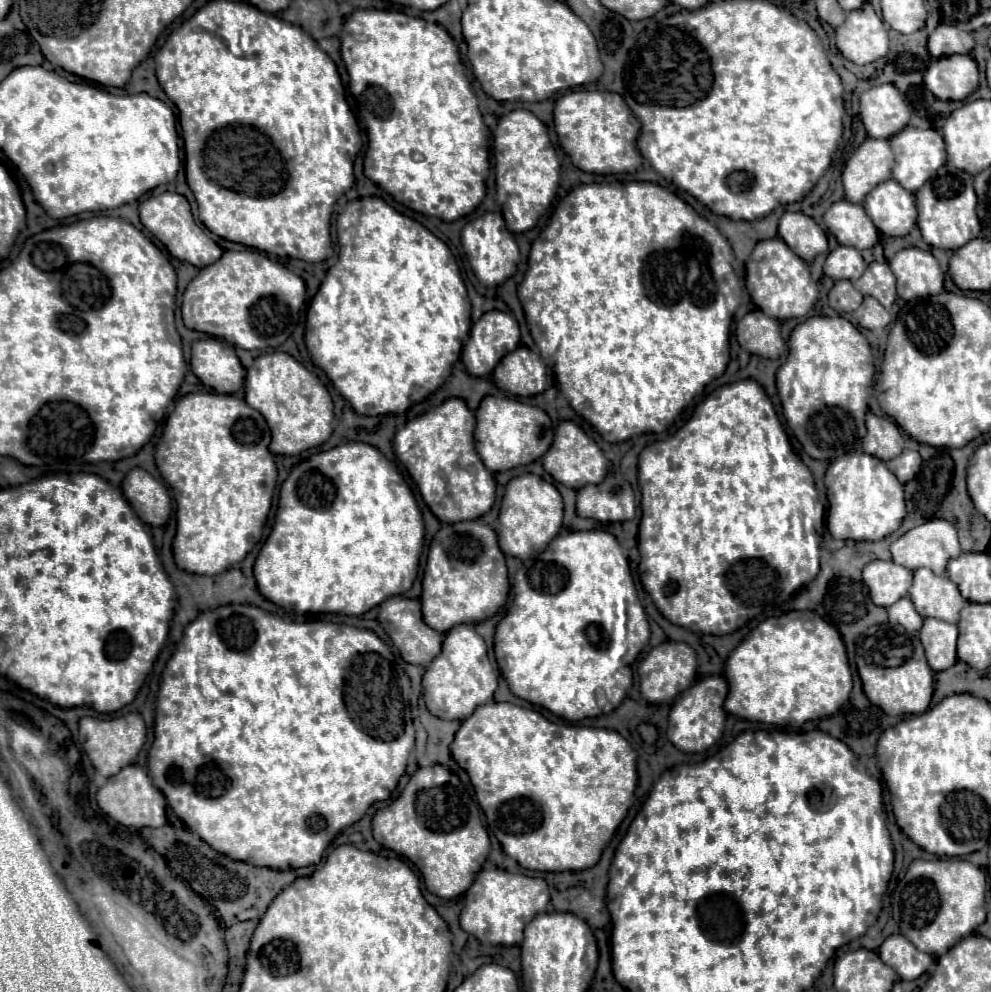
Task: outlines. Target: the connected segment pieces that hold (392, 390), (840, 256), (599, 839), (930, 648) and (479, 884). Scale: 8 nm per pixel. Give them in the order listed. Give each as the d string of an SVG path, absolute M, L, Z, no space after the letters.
M358 198L350 201L346 209L339 214L337 219L337 237L339 244L338 262L328 270L326 278L322 280L316 296L310 302L308 316L306 316L306 348L312 356L312 360L324 370L324 374L330 378L334 388L342 394L350 406L362 414L362 416L384 416L384 414L406 413L414 402L424 400L430 392L434 392L444 378L448 378L452 364L460 358L460 350L464 340L468 338L472 320L470 320L470 300L466 294L466 286L462 282L456 258L452 256L450 248L438 240L434 234L430 234L420 222L396 212L390 204L386 204L382 198Z
M838 246L834 248L826 262L824 262L824 274L832 280L858 280L862 272L866 270L866 264L856 248L850 246Z
M490 702L490 704L482 704L478 706L478 710L474 710L474 714L470 718L466 718L460 726L460 730L456 732L454 742L450 744L452 750L452 758L458 762L460 768L464 768L470 776L470 782L476 790L476 800L482 806L484 814L486 814L486 822L488 828L494 832L494 836L500 840L504 852L514 858L522 868L528 870L538 870L538 872L566 872L566 870L586 870L590 866L594 866L600 860L600 854L604 850L604 846L609 844L612 836L617 831L626 818L630 808L638 803L635 797L635 790L638 782L637 773L637 753L630 742L626 738L622 738L618 732L614 730L606 730L606 728L594 728L579 725L555 724L546 720L542 714L516 706L516 704L508 704L508 702Z
M932 617L923 620L920 642L926 650L926 660L934 672L948 670L956 664L956 624L948 624Z
M482 870L470 890L466 892L466 906L460 914L460 926L464 932L476 936L482 944L516 946L518 934L522 942L522 930L538 912L544 912L550 902L548 886L542 878L530 878L518 872L506 870Z

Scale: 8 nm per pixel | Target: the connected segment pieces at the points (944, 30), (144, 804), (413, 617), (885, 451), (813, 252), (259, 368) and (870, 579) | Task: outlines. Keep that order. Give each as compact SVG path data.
M940 24L928 38L928 50L934 58L950 54L970 54L974 48L972 34L958 30L956 26Z
M126 766L114 778L108 778L108 782L98 790L96 800L98 806L118 824L132 828L158 828L166 824L166 800L162 792L152 784L146 770L142 770L140 766Z
M404 596L388 598L386 602L380 604L378 622L384 628L384 632L390 636L394 646L400 650L400 656L408 664L428 666L438 656L438 650L442 650L442 638L444 636L424 624L422 612L420 612L420 600L410 600L410 598L404 598Z
M866 414L866 438L862 438L862 448L866 454L872 454L884 462L896 458L904 450L904 438L898 426L890 418Z
M784 212L780 218L778 236L806 262L812 262L818 254L828 252L824 230L802 212Z
M286 352L258 356L246 372L244 393L246 404L264 416L272 432L268 448L274 454L300 454L308 448L324 444L332 434L330 422L334 412L326 386Z
M872 560L862 570L862 580L876 606L890 606L904 598L912 586L912 572L886 560Z

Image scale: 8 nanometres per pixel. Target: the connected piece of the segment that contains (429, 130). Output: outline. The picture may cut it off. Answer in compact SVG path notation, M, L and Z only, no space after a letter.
M362 10L352 14L346 24L356 32L344 38L342 60L350 76L348 88L360 104L368 134L364 174L394 196L396 202L414 212L436 216L446 222L470 214L486 196L484 178L488 174L488 150L484 142L488 130L454 40L442 26L402 12Z

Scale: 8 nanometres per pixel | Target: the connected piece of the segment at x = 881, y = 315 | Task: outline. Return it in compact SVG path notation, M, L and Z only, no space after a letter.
M866 296L862 306L854 312L854 318L858 320L860 326L870 328L870 330L878 330L878 328L886 328L890 324L890 314L888 310L876 300Z

